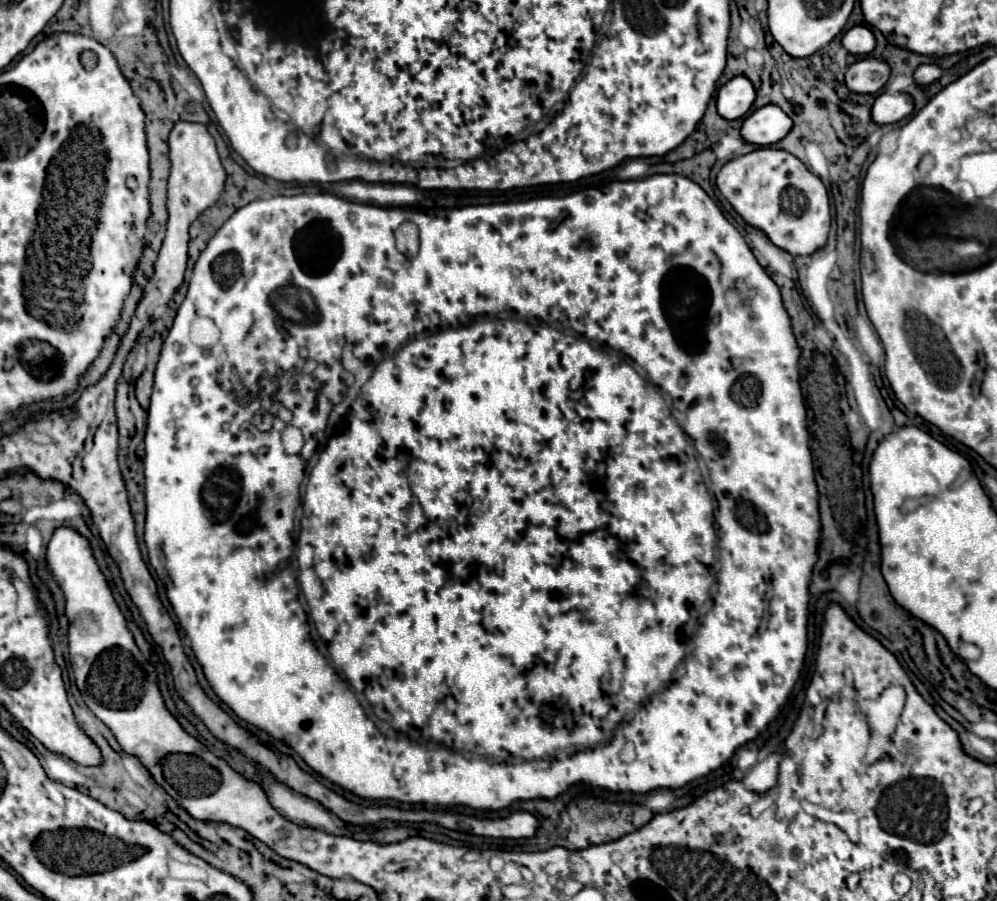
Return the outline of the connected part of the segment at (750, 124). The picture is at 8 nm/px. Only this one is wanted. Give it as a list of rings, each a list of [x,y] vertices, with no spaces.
[[[766,104],[758,110],[754,110],[742,124],[742,136],[750,144],[768,146],[778,140],[782,140],[790,130],[794,122],[792,118],[776,104]]]

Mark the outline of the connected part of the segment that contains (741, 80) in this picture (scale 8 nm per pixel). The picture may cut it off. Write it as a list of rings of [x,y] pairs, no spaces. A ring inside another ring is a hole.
[[[736,76],[718,90],[718,96],[716,96],[718,114],[726,120],[742,118],[750,110],[754,98],[756,98],[756,92],[752,82],[746,76]]]

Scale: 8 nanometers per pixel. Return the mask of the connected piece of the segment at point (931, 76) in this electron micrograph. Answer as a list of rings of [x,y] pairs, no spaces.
[[[922,64],[918,66],[918,70],[914,72],[914,80],[918,84],[930,84],[934,80],[938,80],[942,76],[942,68],[936,64]]]

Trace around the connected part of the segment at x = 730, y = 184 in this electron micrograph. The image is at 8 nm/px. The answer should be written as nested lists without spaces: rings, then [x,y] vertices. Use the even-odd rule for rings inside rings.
[[[756,148],[750,154],[738,156],[722,166],[716,178],[716,186],[720,194],[732,204],[732,208],[744,218],[746,224],[762,230],[768,240],[786,250],[792,256],[810,256],[816,250],[826,246],[828,232],[830,232],[830,204],[828,204],[828,190],[822,180],[812,174],[796,156],[780,148]]]

